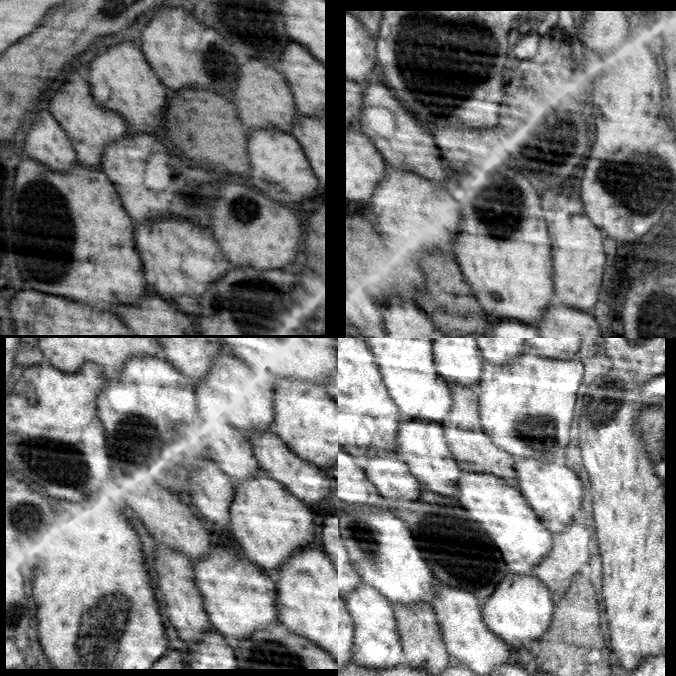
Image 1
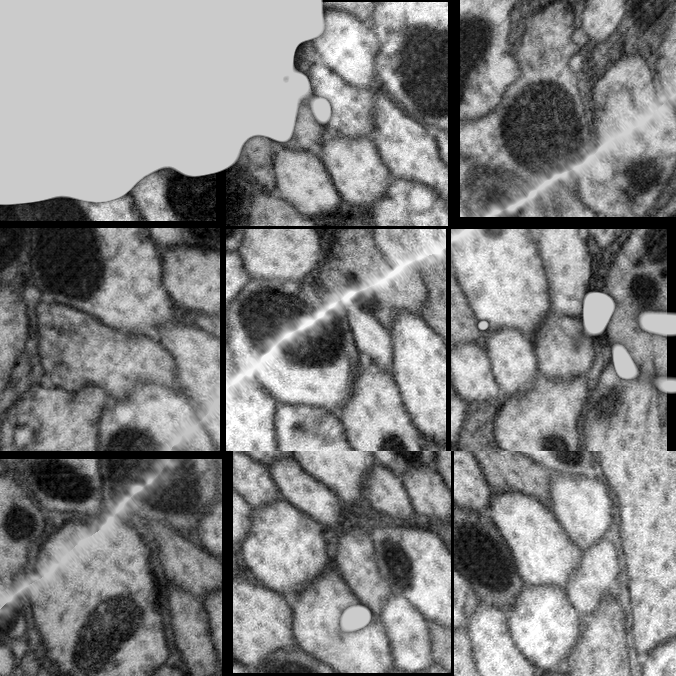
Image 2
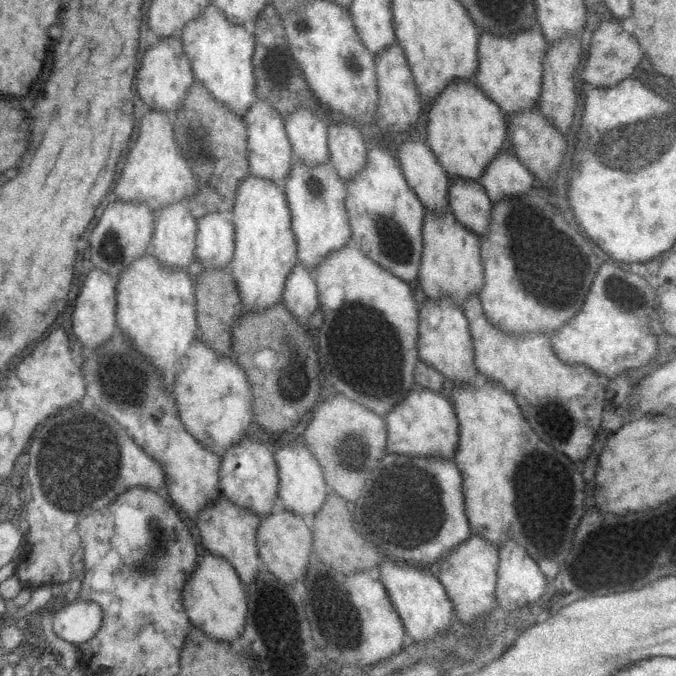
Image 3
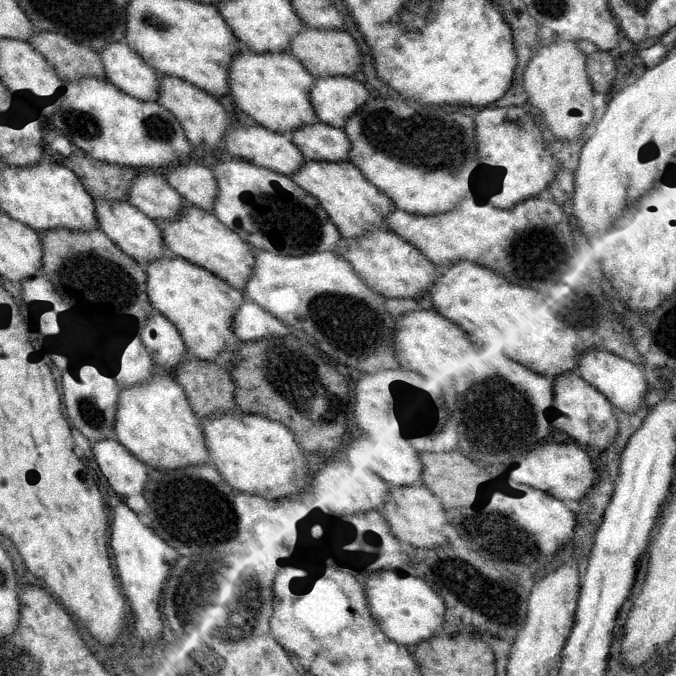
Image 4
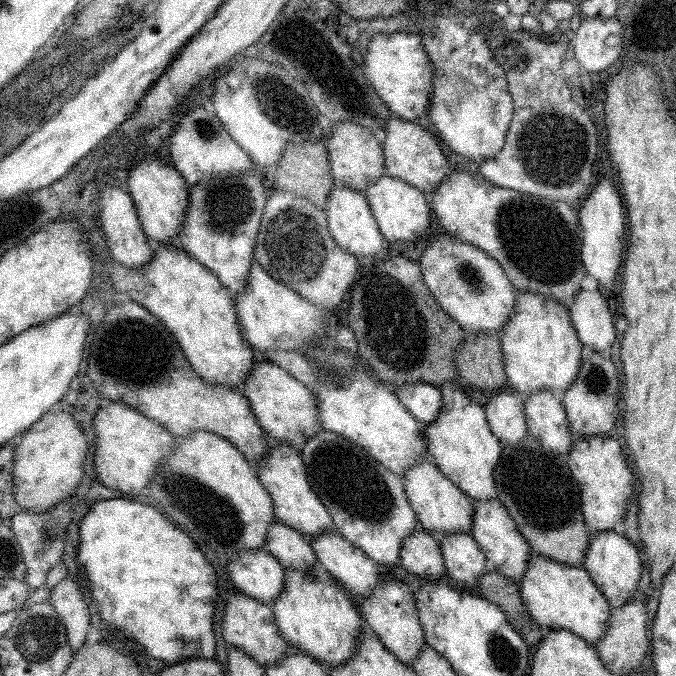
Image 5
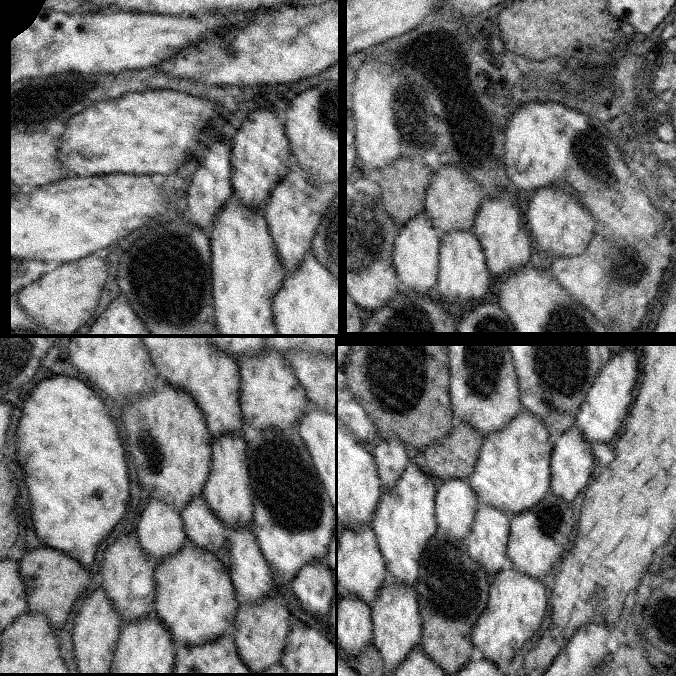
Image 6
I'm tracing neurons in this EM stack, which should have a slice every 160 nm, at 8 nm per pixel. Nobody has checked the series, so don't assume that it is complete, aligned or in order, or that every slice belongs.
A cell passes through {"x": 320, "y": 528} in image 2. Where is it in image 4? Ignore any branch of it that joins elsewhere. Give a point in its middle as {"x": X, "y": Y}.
{"x": 271, "y": 87}

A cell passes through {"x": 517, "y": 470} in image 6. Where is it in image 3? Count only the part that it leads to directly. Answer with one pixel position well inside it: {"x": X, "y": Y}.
{"x": 155, "y": 309}

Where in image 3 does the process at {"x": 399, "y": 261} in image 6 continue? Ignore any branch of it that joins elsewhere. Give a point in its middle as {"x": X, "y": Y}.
{"x": 301, "y": 490}

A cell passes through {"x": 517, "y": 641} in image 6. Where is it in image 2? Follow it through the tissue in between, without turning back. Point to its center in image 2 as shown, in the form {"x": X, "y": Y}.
{"x": 541, "y": 430}

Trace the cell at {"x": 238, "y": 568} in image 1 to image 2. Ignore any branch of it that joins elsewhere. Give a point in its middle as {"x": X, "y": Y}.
{"x": 259, "y": 621}

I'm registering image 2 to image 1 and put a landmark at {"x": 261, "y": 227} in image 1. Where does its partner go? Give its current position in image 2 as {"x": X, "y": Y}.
{"x": 269, "y": 233}

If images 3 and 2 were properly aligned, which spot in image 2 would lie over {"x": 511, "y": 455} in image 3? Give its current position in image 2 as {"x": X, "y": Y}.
{"x": 124, "y": 290}

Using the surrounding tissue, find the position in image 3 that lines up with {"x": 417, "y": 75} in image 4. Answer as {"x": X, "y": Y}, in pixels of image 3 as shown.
{"x": 576, "y": 192}

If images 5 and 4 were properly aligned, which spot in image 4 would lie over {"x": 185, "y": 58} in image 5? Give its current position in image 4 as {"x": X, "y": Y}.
{"x": 590, "y": 535}

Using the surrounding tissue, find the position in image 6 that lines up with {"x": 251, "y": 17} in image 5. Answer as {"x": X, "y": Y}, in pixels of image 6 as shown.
{"x": 418, "y": 7}

